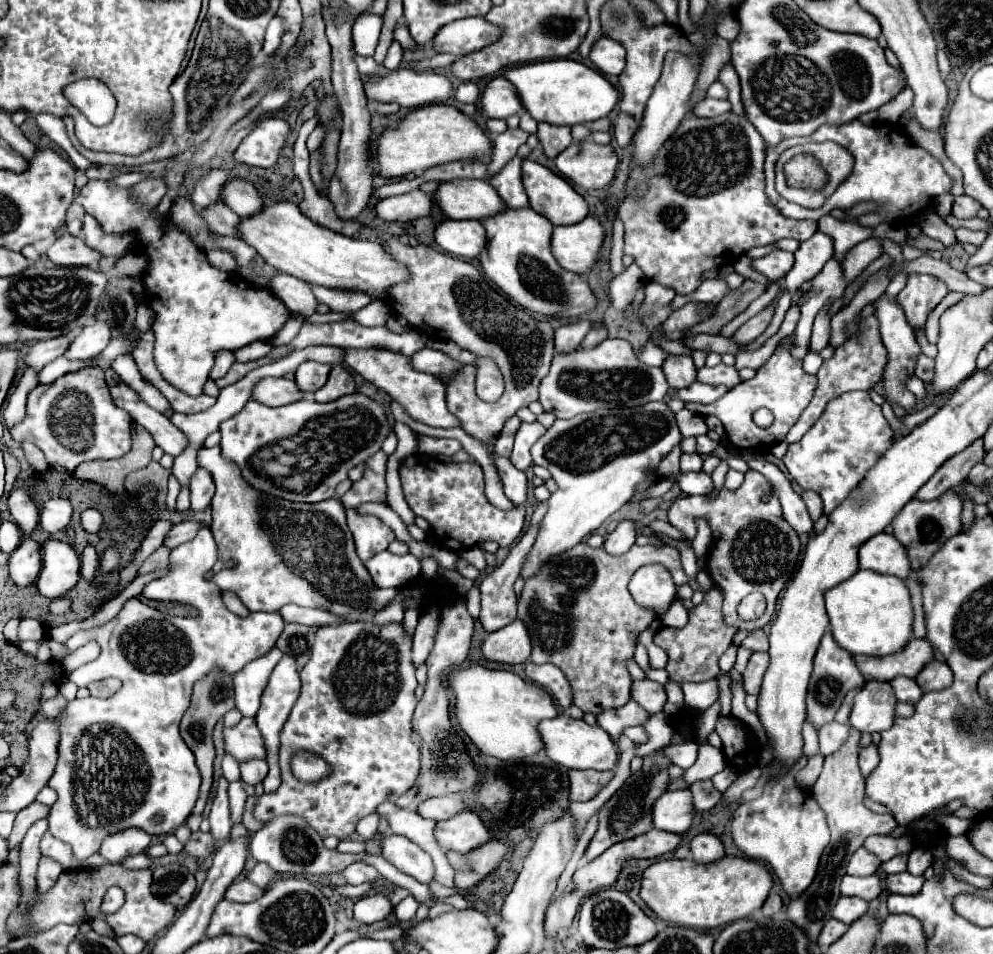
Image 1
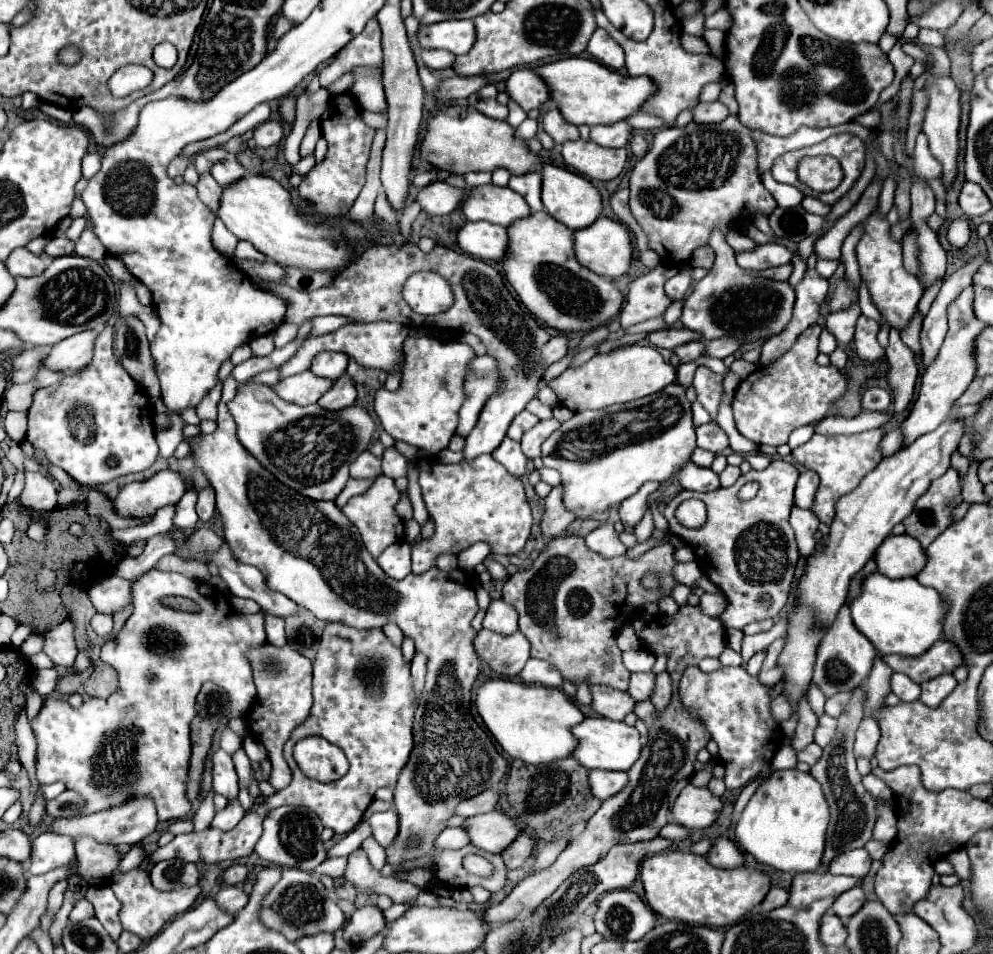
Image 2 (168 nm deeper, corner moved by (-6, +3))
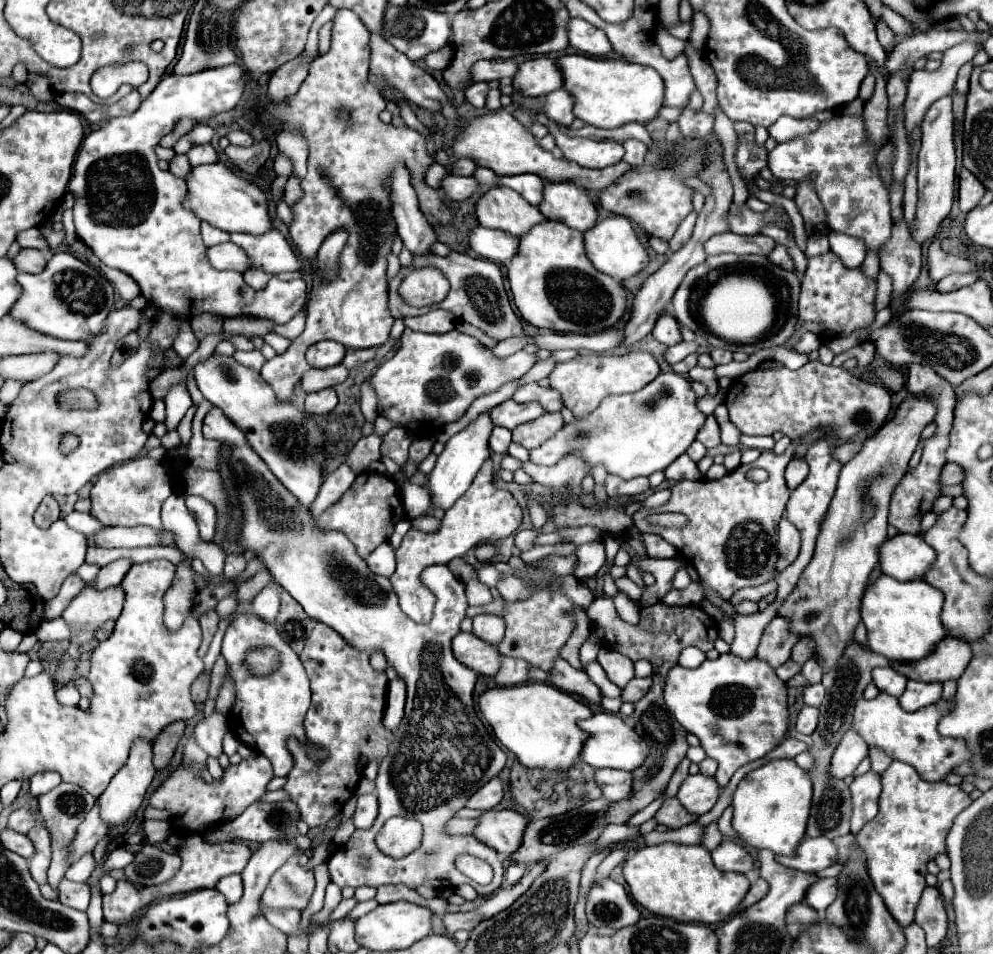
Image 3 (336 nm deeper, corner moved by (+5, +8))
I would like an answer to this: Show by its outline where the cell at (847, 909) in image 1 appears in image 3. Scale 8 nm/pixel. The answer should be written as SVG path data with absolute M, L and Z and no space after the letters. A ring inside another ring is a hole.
M821 879L817 881L817 885L813 885L813 889L809 889L805 903L809 903L813 909L817 909L817 913L823 913L837 897L837 879Z

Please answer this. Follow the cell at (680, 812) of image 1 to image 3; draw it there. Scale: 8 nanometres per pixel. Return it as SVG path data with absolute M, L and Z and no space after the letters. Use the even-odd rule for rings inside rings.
M701 773L689 775L677 793L681 805L693 815L703 815L711 811L717 797L719 797L719 785L715 783L715 779L705 777Z

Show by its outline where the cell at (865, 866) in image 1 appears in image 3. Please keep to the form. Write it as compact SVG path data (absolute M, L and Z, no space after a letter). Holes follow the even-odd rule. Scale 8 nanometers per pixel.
M805 837L799 845L797 857L777 857L785 867L799 869L803 873L817 873L833 863L837 863L837 847L827 837ZM821 867L821 869L809 869Z

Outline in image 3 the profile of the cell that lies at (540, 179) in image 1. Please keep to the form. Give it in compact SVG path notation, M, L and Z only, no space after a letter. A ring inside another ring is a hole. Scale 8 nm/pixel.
M545 181L539 211L545 219L555 219L571 229L585 231L597 221L593 201L573 181Z

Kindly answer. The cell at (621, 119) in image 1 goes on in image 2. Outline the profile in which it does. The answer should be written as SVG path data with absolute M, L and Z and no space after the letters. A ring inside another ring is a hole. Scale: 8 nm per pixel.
M634 134L632 140L630 140L630 150L632 150L634 156L642 158L642 156L648 152L648 142L646 142L646 138L640 136L640 134Z

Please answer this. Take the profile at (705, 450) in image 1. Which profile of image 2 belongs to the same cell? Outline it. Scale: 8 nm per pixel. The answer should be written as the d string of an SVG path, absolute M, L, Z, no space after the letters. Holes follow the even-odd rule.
M716 422L698 426L696 434L698 434L698 446L704 450L710 450L714 454L720 454L728 446L728 436L724 434L724 430L720 430L720 426Z

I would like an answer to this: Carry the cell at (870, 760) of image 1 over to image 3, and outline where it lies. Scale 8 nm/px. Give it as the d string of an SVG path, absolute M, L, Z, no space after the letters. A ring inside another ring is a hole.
M893 761L889 769L881 773L881 783L879 815L857 833L857 843L867 855L867 873L873 887L893 919L905 927L913 921L915 907L925 889L927 863L937 853L945 853L945 837L955 817L967 809L973 799L959 785L921 781L917 771L901 761Z

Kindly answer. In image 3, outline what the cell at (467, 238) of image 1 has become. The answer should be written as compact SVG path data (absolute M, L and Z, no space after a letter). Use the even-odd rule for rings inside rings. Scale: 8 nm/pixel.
M475 227L469 233L469 247L483 259L505 265L513 253L517 253L517 237L505 231L493 231L485 227Z

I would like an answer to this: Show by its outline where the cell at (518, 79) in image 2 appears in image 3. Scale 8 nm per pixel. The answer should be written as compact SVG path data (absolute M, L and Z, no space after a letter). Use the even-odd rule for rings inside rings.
M539 57L519 65L517 73L513 75L513 87L523 97L541 97L547 95L563 85L561 73L553 59Z

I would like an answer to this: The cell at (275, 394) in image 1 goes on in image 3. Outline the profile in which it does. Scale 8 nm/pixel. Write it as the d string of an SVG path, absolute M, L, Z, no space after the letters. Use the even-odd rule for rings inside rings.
M335 365L335 367L327 367L327 369L309 369L299 379L297 387L303 393L313 393L313 391L321 391L325 387L335 387L337 383L343 383L345 379L347 379L347 369L343 365Z

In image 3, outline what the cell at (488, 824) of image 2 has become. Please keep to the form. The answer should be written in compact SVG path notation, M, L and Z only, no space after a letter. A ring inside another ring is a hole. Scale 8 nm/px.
M489 809L477 819L475 837L483 845L495 849L501 855L513 853L521 843L521 831L527 825L527 817L517 811L495 811Z

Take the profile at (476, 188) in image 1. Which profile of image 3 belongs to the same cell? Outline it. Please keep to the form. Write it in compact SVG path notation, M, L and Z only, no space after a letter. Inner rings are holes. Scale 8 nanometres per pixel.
M491 187L485 195L481 195L475 203L475 215L483 227L501 229L501 231L507 231L515 237L519 237L521 233L527 233L527 229L531 229L541 219L545 219L537 207L529 205L517 191L513 191L509 187Z

